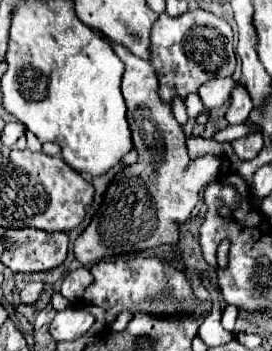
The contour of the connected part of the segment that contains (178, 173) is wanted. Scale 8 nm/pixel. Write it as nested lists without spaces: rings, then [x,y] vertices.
[[[111,45],[125,63],[121,91],[127,103],[133,149],[139,153],[139,159],[113,177],[103,193],[99,211],[77,237],[73,251],[83,265],[103,257],[135,255],[145,249],[175,245],[179,241],[179,225],[191,217],[199,191],[215,181],[221,165],[215,155],[203,155],[203,163],[191,163],[185,147],[183,127],[175,121],[171,107],[159,99],[153,65],[127,53],[127,49],[121,45]]]

